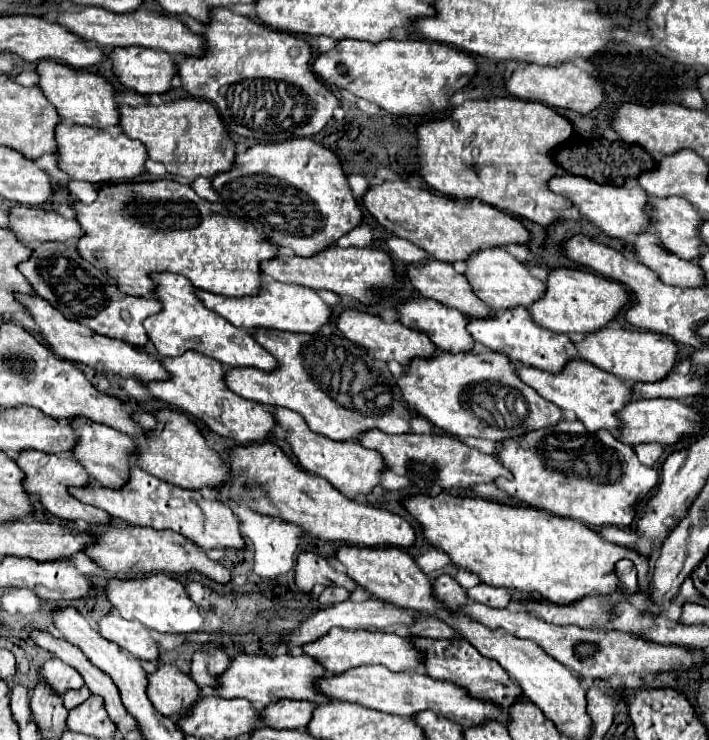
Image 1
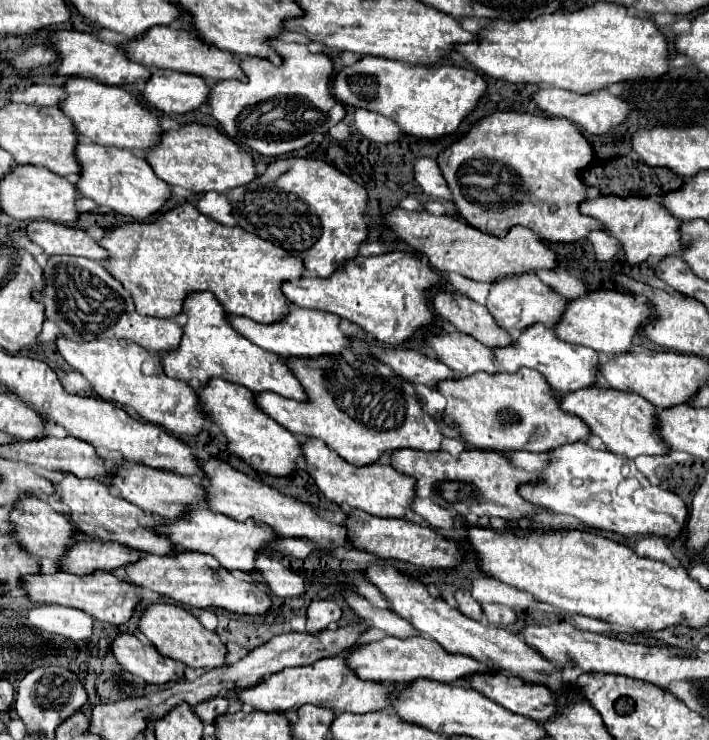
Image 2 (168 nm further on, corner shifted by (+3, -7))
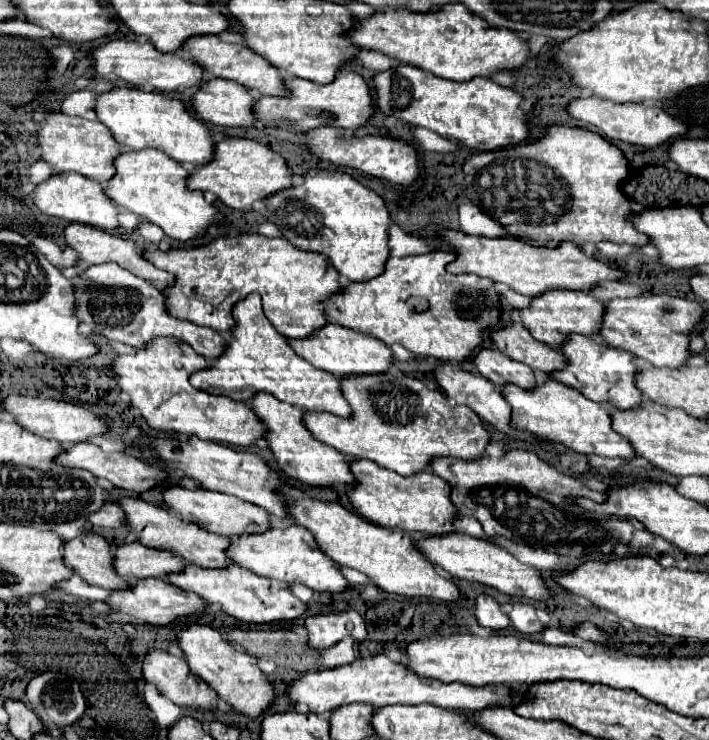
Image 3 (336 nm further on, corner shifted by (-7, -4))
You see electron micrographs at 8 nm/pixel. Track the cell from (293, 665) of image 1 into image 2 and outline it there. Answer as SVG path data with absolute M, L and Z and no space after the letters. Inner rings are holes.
M330 657L324 661L316 661L312 665L304 667L292 667L278 673L272 673L268 679L262 679L254 687L246 687L238 691L238 699L244 705L250 705L258 711L296 711L300 705L312 703L318 707L334 709L336 715L340 713L368 713L368 711L380 711L390 707L392 687L384 687L380 683L368 683L358 679L348 667L342 657Z

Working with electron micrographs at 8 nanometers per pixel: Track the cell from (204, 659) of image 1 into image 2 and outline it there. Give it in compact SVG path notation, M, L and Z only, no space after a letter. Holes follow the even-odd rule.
M212 697L208 701L202 701L196 705L196 715L204 721L204 723L214 723L214 719L222 713L226 713L228 707L228 699L226 697Z

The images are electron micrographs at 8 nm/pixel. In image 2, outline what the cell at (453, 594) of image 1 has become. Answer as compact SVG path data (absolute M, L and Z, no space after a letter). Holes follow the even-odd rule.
M458 589L458 591L454 593L454 599L458 601L458 609L460 609L466 617L470 617L470 619L478 619L478 621L482 619L482 607L480 607L478 601L472 599L470 591Z

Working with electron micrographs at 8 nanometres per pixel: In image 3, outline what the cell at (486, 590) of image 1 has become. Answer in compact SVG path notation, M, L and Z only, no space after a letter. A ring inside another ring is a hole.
M514 604L514 610L508 614L514 628L522 634L538 634L544 630L544 624L536 616L536 608L532 604Z

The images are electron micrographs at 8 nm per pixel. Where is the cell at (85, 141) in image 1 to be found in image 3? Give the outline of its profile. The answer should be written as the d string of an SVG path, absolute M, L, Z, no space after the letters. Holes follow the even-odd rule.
M140 150L140 152L124 152L116 160L118 174L108 182L108 198L124 208L130 210L148 222L160 226L166 236L178 242L190 242L196 238L204 238L210 226L216 226L222 222L222 216L218 210L204 200L204 194L198 190L190 190L186 186L186 180L190 172L172 160L162 150Z

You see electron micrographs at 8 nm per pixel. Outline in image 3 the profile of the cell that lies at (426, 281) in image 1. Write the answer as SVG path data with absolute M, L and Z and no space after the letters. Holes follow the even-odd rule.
M512 322L508 328L490 332L490 336L504 356L522 362L532 370L552 374L566 368L566 358L562 356L562 352L532 338L522 322Z

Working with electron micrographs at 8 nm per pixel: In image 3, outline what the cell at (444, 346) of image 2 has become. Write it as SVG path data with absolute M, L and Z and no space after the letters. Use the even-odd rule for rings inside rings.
M494 348L478 350L478 354L474 356L474 364L476 364L478 372L484 378L488 378L490 382L494 382L496 386L516 384L522 390L534 390L536 388L534 372L526 364L514 362Z

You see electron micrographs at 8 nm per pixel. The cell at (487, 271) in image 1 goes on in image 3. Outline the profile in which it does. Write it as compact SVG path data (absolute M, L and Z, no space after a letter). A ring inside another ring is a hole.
M552 290L550 294L542 294L542 298L532 298L530 308L520 310L520 318L534 338L538 338L540 342L548 346L558 348L568 340L570 334L596 336L602 330L604 312L606 312L606 306L600 300L596 300L592 294Z

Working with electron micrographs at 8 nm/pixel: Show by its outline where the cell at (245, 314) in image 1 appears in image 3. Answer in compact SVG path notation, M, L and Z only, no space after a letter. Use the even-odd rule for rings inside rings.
M326 324L326 328L314 334L314 338L304 338L302 342L294 342L294 340L288 342L290 346L294 346L298 356L308 360L312 366L318 366L338 378L384 374L394 366L394 354L384 342L378 342L376 338L370 338L366 334L358 334L356 330L346 330L344 326L338 324Z

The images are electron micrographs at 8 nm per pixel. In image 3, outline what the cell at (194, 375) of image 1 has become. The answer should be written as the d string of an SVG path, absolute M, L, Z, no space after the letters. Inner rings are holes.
M258 394L258 398L252 398L254 404L254 412L260 416L260 420L264 420L268 434L266 440L270 442L270 450L274 452L276 460L278 460L278 468L294 478L300 480L300 484L308 484L308 486L316 486L316 488L332 488L332 486L354 486L354 474L350 470L350 460L348 456L340 454L338 450L330 448L328 444L318 442L310 430L304 426L304 414L302 410L280 402L278 398L274 398L272 394Z

